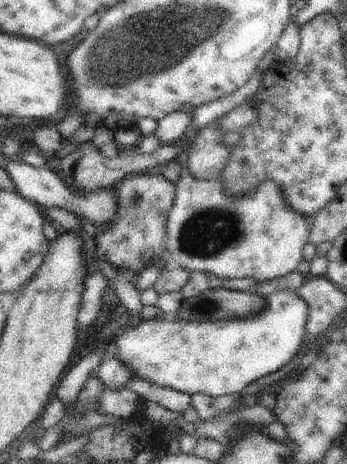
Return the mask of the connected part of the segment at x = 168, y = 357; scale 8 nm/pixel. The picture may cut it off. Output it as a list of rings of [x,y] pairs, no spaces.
[[[297,291],[271,293],[265,298],[268,302],[266,309],[260,315],[245,320],[180,321],[167,315],[143,319],[140,324],[124,327],[123,332],[109,340],[109,344],[104,342],[105,348],[108,348],[105,358],[115,354],[132,376],[139,376],[151,384],[165,386],[189,396],[197,393],[223,396],[241,392],[251,382],[286,366],[298,353],[306,336],[308,306],[302,297],[297,296]]]

